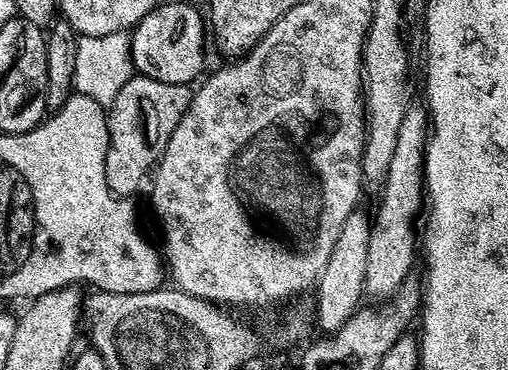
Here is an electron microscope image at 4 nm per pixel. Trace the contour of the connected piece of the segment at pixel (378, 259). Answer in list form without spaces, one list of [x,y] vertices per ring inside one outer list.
[[[409,105],[406,115],[402,117],[402,125],[398,128],[398,141],[394,144],[394,154],[390,160],[390,169],[379,188],[380,204],[376,207],[376,216],[371,216],[370,245],[366,245],[366,281],[365,296],[372,301],[391,299],[392,296],[409,282],[408,274],[412,271],[412,258],[418,255],[418,231],[412,226],[416,223],[416,214],[421,214],[422,204],[426,199],[424,189],[424,148],[428,146],[430,120],[423,106]]]

